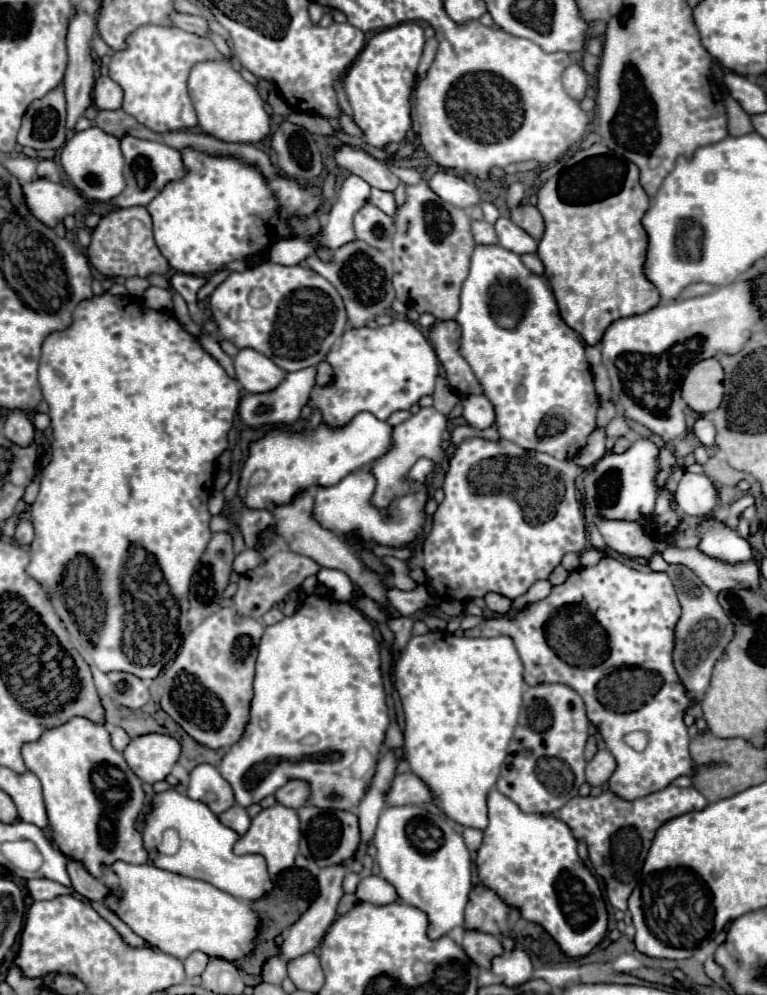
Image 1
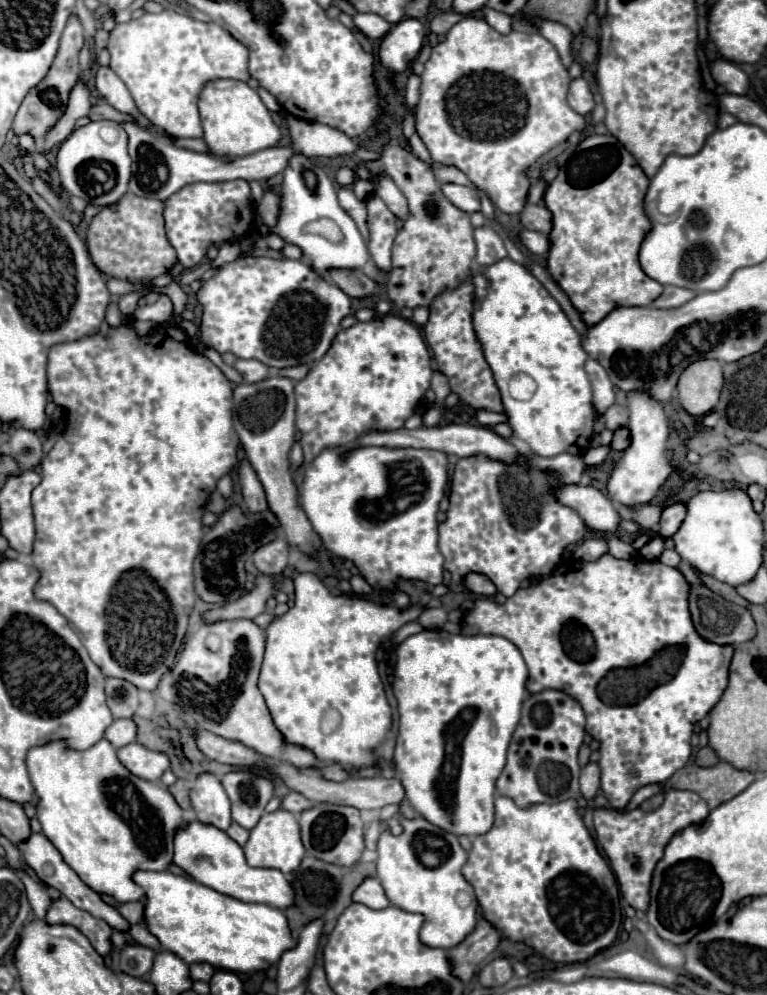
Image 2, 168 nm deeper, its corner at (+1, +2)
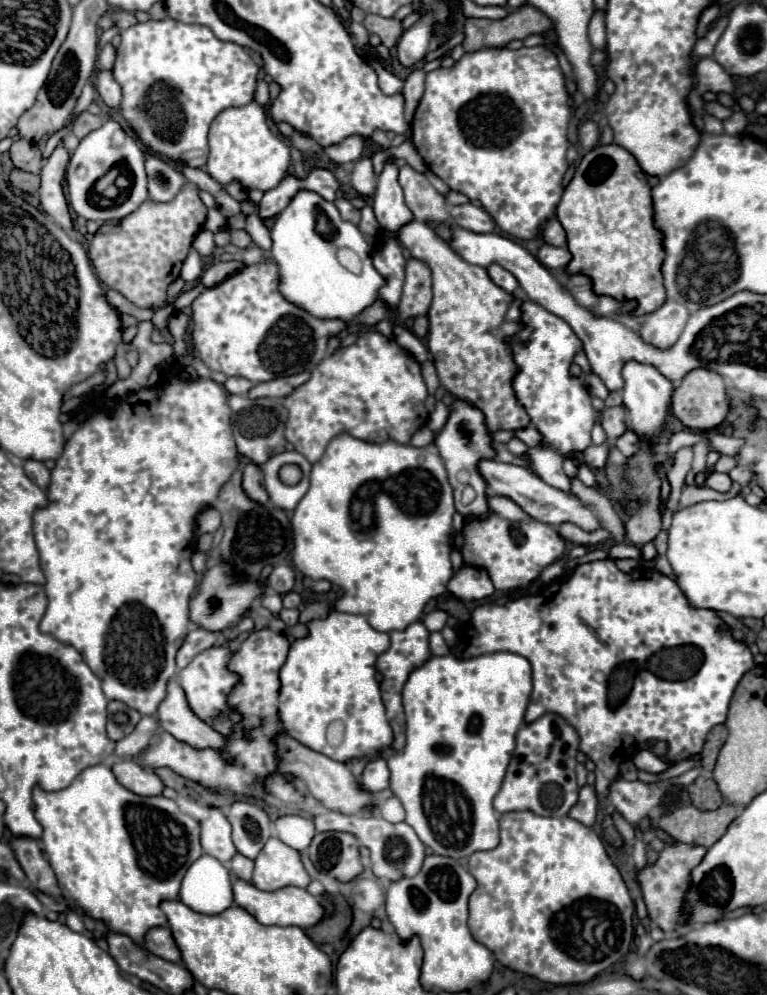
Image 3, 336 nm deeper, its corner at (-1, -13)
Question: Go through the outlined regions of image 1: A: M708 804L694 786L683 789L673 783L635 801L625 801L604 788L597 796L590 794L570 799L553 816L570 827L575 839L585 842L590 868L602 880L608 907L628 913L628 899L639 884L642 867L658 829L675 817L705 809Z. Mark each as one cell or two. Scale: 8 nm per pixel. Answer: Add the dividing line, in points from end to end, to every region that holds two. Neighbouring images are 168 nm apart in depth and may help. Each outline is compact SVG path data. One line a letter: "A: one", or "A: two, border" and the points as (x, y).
A: one

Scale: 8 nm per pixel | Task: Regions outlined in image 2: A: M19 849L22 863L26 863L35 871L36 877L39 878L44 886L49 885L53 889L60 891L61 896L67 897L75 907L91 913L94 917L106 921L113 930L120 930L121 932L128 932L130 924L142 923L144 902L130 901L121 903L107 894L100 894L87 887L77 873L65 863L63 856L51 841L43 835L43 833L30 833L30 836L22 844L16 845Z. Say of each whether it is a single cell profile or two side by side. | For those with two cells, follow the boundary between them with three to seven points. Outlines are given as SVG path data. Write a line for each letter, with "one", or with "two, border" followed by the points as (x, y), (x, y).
A: two, border (100, 894), (100, 898), (103, 901), (110, 904), (130, 923)

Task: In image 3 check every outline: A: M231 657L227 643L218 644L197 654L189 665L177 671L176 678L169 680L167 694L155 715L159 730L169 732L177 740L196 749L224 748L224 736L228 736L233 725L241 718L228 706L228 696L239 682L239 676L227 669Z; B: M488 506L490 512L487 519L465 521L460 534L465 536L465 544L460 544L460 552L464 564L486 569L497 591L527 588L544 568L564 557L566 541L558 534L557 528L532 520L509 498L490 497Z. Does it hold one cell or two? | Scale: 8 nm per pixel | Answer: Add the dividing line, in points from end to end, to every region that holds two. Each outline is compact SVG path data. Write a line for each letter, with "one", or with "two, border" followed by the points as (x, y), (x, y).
A: two, border (176, 677), (177, 682), (184, 691), (185, 699), (190, 709), (223, 737)
B: one

